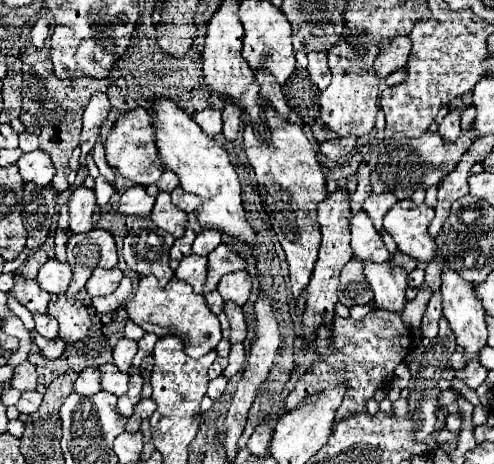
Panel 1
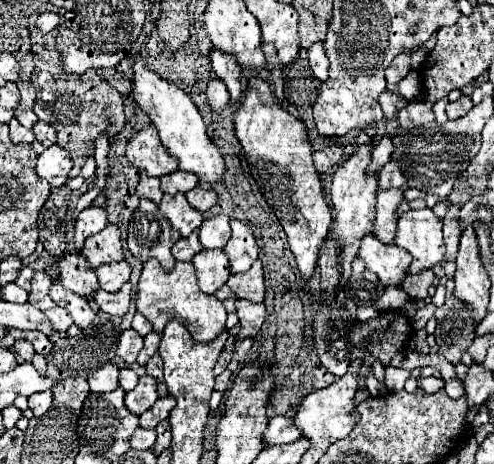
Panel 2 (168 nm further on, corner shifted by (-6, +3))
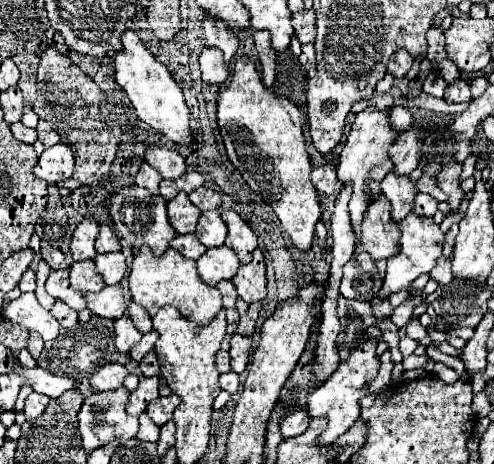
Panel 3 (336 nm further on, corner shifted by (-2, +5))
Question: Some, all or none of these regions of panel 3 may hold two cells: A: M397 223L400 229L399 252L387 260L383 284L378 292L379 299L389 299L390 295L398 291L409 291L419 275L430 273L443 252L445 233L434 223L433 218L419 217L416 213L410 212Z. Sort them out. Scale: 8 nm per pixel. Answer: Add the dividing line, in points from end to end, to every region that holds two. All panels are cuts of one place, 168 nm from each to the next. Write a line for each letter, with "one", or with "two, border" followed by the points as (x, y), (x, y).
A: one

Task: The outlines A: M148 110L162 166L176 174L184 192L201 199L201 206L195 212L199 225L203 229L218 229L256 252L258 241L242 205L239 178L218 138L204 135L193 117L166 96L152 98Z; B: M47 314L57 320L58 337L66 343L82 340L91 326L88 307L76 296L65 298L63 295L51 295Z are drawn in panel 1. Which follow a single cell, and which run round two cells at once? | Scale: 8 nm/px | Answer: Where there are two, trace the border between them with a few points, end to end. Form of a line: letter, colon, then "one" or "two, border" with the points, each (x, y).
A: one
B: one

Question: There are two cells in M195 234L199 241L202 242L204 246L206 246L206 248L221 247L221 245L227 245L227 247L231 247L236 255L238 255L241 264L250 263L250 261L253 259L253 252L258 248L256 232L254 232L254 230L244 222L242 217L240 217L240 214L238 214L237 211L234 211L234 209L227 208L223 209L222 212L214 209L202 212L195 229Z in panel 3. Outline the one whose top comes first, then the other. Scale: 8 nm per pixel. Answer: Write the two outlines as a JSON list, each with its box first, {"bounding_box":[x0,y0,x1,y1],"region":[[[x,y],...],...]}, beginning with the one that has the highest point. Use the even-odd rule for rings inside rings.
[{"bounding_box":[221,209,258,264],"region":[[[223,209],[221,216],[228,229],[225,245],[234,250],[241,264],[250,263],[253,259],[253,252],[258,248],[256,232],[234,209]]]},{"bounding_box":[195,209,228,248],"region":[[[217,209],[202,212],[195,234],[206,248],[225,245],[228,229],[226,222],[222,220],[221,212]]]}]

